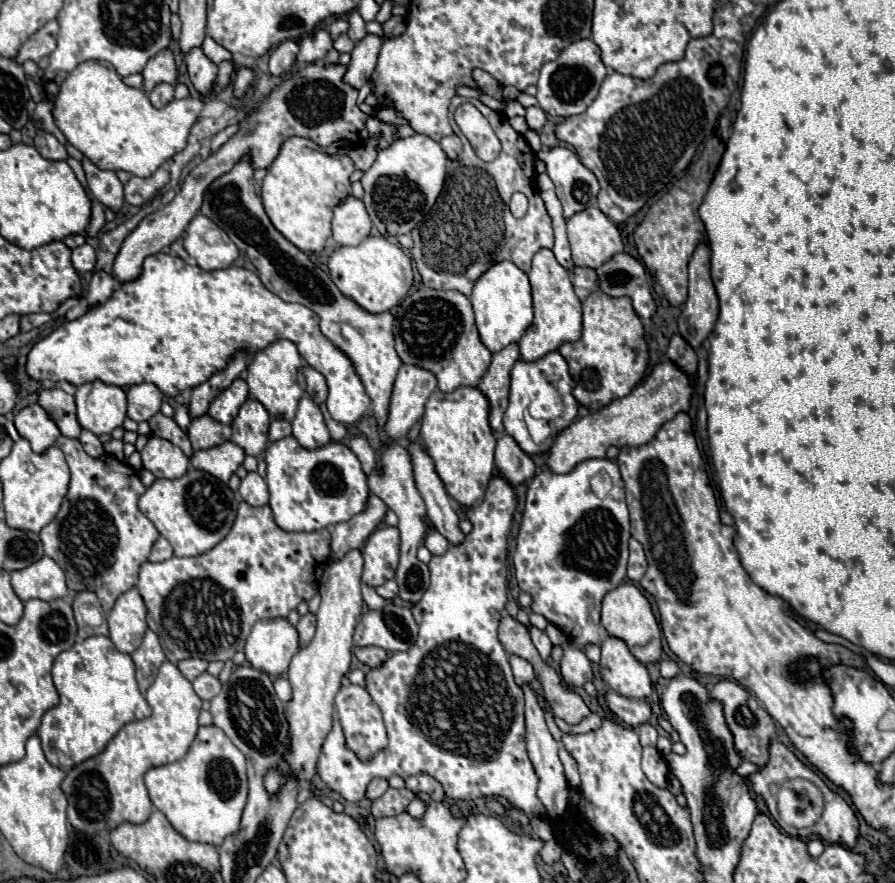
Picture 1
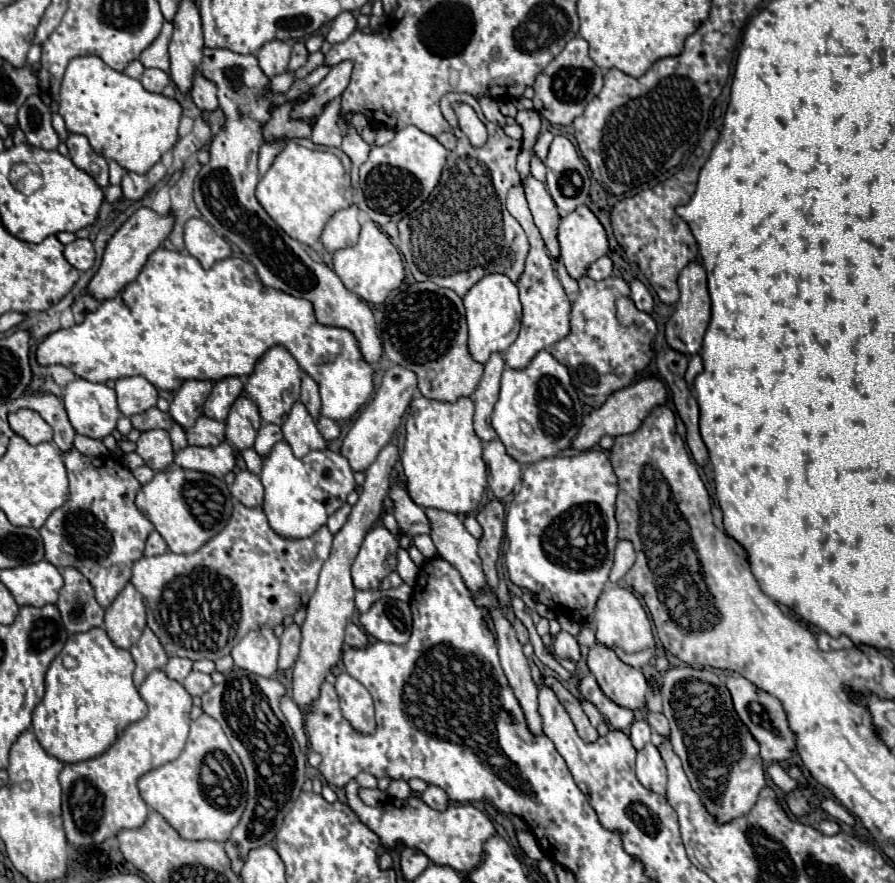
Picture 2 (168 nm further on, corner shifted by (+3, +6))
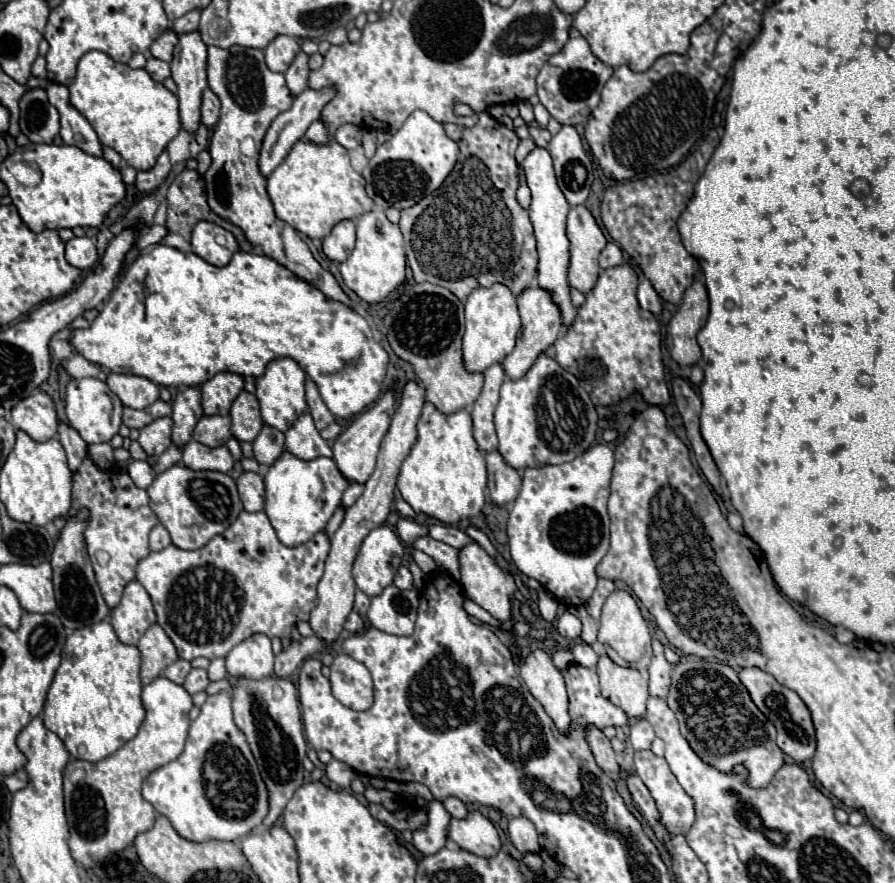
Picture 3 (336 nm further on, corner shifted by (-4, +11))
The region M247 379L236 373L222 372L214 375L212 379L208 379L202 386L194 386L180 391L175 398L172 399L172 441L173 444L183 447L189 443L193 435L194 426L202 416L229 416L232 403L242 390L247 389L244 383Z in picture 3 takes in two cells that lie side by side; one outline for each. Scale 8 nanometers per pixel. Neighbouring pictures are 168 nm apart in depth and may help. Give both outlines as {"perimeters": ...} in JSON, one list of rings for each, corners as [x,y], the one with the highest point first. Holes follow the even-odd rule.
{"perimeters":[[[[222,372],[199,386],[202,392],[203,416],[229,416],[232,403],[242,390],[247,389],[247,379],[236,373]]],[[[197,386],[187,388],[177,393],[172,401],[172,441],[183,447],[191,440],[194,426],[203,416],[201,389]]]]}

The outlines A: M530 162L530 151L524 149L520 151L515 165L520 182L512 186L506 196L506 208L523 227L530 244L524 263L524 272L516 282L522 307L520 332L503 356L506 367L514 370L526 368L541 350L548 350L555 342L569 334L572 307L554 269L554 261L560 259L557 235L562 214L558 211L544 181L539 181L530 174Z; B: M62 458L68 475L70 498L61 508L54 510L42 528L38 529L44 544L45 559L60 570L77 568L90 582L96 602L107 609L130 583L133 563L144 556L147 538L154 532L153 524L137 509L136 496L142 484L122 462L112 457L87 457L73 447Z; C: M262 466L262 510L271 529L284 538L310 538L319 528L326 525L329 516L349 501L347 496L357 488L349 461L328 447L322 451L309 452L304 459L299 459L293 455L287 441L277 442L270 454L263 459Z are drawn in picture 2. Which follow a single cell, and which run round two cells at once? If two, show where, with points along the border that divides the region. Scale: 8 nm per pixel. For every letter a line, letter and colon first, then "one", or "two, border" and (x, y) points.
A: two, border (530, 175), (523, 180), (523, 192), (532, 220), (540, 234), (547, 255), (553, 261)
B: one
C: one

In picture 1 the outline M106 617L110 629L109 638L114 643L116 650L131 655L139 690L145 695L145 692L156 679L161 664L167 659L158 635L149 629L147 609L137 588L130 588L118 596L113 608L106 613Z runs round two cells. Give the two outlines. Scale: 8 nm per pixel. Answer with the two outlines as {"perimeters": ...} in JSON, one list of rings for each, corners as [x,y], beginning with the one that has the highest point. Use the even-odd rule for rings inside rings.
{"perimeters":[[[[130,588],[118,596],[110,612],[106,613],[109,638],[116,650],[132,655],[149,629],[147,609],[137,588]]],[[[146,629],[144,639],[131,658],[134,661],[139,690],[145,695],[156,679],[161,664],[167,660],[160,639],[152,629]]]]}

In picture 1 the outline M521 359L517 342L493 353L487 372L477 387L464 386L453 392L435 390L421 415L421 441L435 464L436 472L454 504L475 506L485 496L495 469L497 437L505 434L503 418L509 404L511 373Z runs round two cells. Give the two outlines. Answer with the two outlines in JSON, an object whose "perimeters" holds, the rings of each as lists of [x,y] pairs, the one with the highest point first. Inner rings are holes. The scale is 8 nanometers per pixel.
{"perimeters":[[[[517,342],[493,353],[490,366],[477,386],[489,400],[489,422],[497,437],[505,434],[503,418],[509,404],[512,368],[518,359],[521,357]]],[[[464,386],[450,393],[435,390],[425,402],[425,411],[421,415],[421,441],[454,504],[471,507],[484,498],[490,479],[496,472],[494,458],[497,436],[489,422],[489,400],[478,387]]]]}

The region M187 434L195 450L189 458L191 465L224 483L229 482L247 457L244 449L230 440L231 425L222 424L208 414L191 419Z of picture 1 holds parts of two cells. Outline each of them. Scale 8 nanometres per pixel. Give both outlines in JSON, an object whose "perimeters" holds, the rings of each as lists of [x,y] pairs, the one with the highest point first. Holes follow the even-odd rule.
{"perimeters":[[[[204,414],[191,419],[187,434],[195,451],[207,450],[230,440],[232,428],[231,425],[222,424],[212,416]]],[[[227,440],[218,446],[207,448],[207,450],[195,451],[189,460],[197,470],[208,472],[208,474],[212,474],[212,476],[227,483],[237,468],[241,464],[243,465],[246,457],[244,449],[231,440]]]]}

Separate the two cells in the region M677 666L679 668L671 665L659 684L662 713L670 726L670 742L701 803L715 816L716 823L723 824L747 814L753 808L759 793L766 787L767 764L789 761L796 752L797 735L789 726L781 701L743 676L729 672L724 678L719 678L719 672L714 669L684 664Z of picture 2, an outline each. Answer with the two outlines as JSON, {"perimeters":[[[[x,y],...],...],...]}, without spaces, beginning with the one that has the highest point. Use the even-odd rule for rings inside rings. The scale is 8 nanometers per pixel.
{"perimeters":[[[[671,665],[662,675],[660,692],[662,695],[662,713],[670,726],[670,742],[673,751],[681,759],[683,771],[691,787],[700,796],[701,803],[713,814],[716,823],[723,824],[747,814],[757,802],[759,793],[766,787],[767,764],[761,758],[760,745],[754,739],[749,728],[745,727],[734,710],[733,699],[723,676],[719,678],[717,670],[691,665]]],[[[729,672],[725,674],[724,681],[731,693],[735,712],[760,745],[760,754],[764,763],[789,761],[789,758],[796,752],[797,735],[789,726],[781,701],[765,690],[757,688],[755,684],[749,682],[743,676],[737,675],[737,673]]]]}

